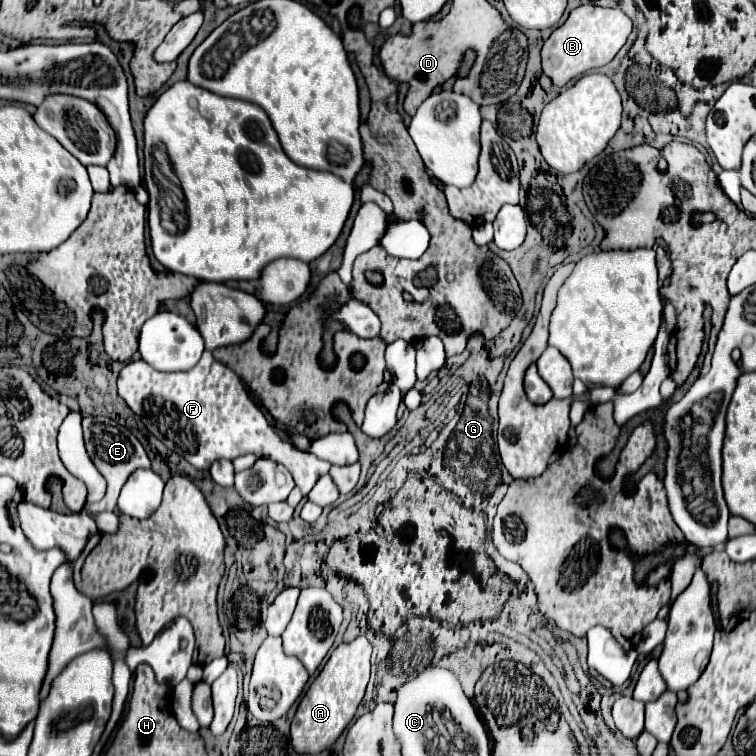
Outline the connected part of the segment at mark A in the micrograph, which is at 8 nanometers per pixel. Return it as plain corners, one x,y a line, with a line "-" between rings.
358,636
352,642
342,642
330,654
328,662
320,670
318,678
306,690
292,718
290,740
298,754
318,754
326,750
328,746
334,744
334,740
354,718
370,678
370,666
372,666
370,656
372,656
372,644
366,640
366,636

